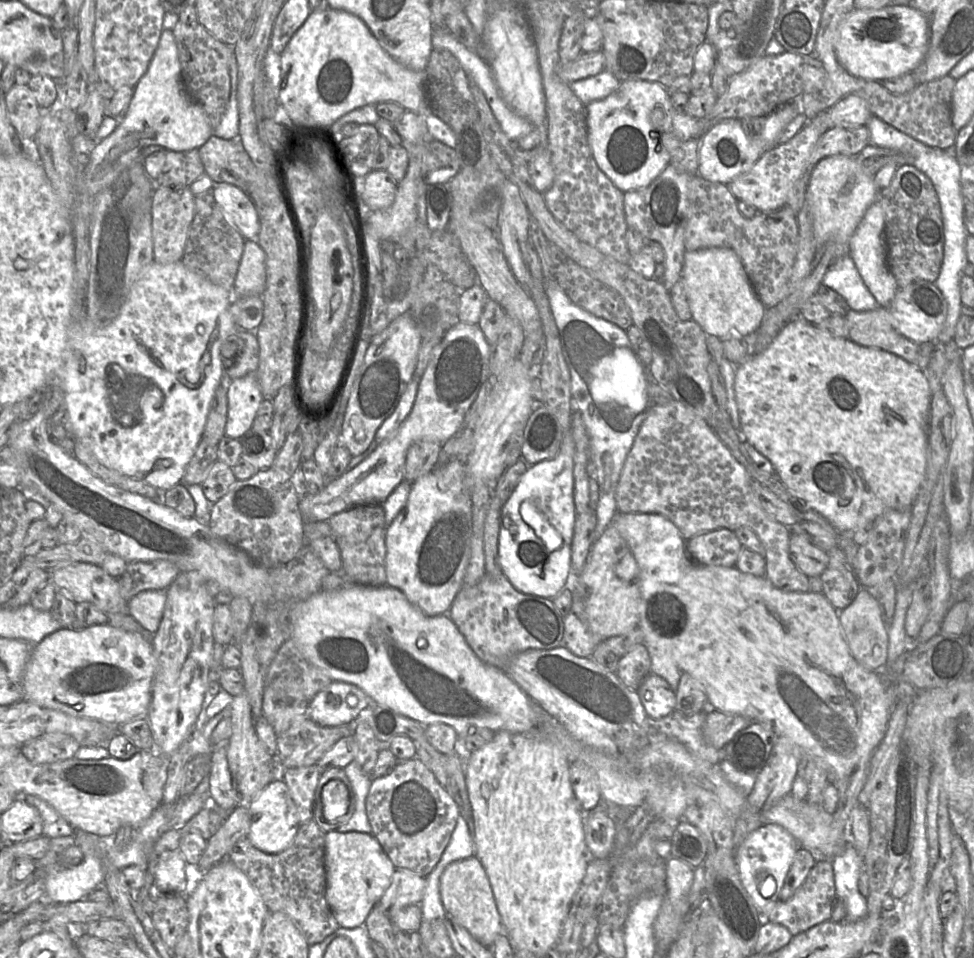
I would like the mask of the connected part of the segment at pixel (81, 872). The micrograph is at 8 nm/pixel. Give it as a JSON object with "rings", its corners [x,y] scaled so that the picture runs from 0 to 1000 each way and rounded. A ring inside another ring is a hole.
{"rings":[[[63,873],[51,877],[51,884],[44,897],[38,899],[38,906],[45,908],[46,932],[43,937],[60,943],[73,943],[84,939],[108,918],[108,908],[103,895],[86,894],[80,901],[65,902],[65,889],[77,881],[75,873]]]}

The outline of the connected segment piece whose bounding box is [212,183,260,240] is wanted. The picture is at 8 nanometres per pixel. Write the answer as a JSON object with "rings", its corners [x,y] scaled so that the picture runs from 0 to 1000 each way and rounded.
{"rings":[[[234,191],[220,192],[218,203],[248,246],[253,251],[264,251],[267,230],[264,217],[257,205],[247,196]]]}

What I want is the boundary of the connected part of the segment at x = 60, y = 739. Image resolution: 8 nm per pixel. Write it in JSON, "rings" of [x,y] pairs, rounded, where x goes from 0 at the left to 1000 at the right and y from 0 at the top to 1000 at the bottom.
{"rings":[[[48,765],[24,776],[22,785],[31,794],[45,797],[73,791],[82,779],[69,766]]]}

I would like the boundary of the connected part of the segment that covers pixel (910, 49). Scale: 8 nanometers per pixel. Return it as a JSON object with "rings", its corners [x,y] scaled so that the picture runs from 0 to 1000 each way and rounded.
{"rings":[[[914,4],[903,9],[877,8],[860,28],[857,53],[862,67],[878,80],[906,85],[935,76],[949,62],[952,49],[951,18],[933,4]]]}

